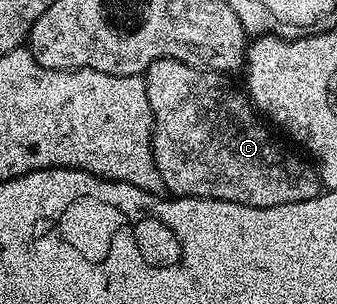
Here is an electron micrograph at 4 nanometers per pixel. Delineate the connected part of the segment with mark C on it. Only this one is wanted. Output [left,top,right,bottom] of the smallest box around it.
[145,58,321,208]

